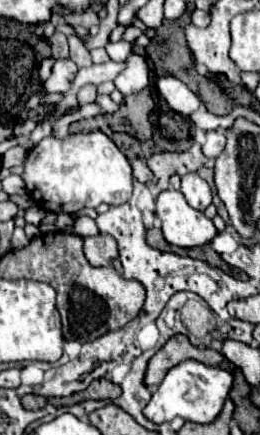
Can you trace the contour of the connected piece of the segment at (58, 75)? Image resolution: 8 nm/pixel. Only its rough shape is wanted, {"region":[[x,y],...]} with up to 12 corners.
{"region":[[59,59],[43,83],[47,93],[65,93],[73,83],[77,65]]}

